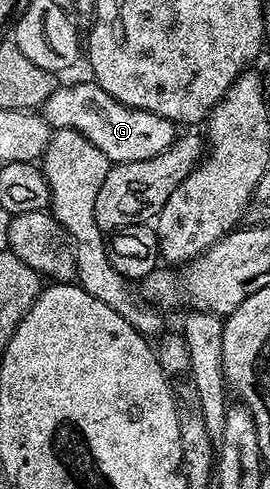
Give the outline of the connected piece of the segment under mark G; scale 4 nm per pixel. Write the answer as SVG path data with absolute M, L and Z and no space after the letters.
M94 80L75 82L72 86L56 85L53 96L43 102L41 113L55 130L81 132L94 146L101 148L101 152L105 152L112 164L161 156L177 137L176 123L165 116L121 104Z

